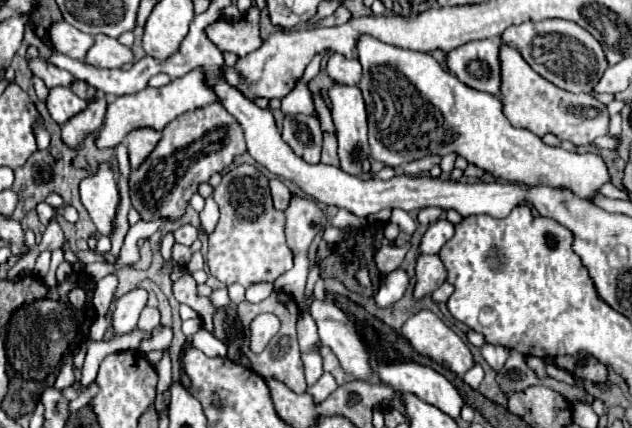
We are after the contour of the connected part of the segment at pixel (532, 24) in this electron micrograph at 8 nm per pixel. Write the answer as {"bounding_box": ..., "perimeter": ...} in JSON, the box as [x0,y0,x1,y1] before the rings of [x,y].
{"bounding_box":[500,19,608,93],"perimeter":[[[546,19],[546,21],[526,21],[520,25],[512,25],[506,29],[500,39],[518,49],[526,61],[530,61],[530,67],[542,75],[546,81],[558,85],[560,89],[582,93],[590,91],[602,77],[602,73],[608,67],[606,55],[602,51],[602,45],[580,25],[572,21],[560,21],[560,19]]]}

